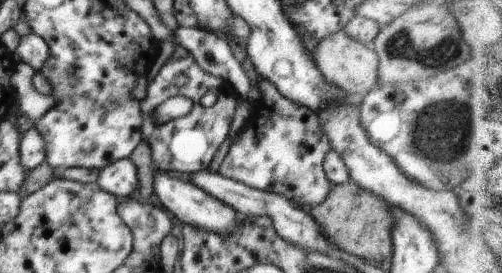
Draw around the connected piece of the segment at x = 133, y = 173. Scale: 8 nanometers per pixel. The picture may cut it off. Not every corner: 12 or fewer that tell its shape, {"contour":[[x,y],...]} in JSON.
{"contour":[[130,158],[112,161],[97,186],[120,199],[136,196],[139,175]]}

